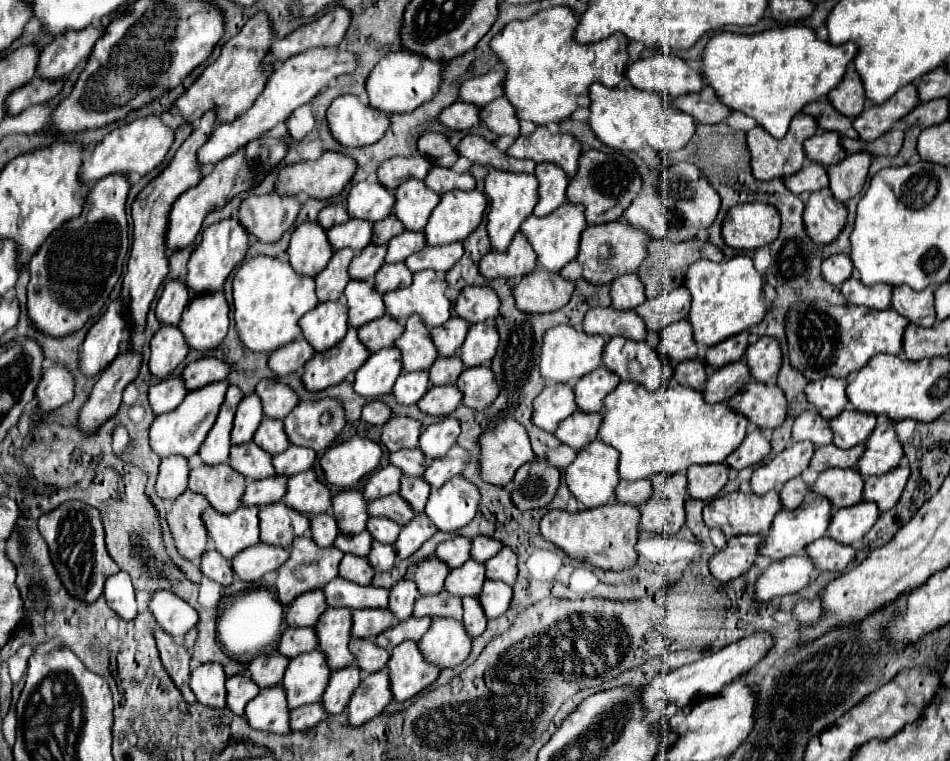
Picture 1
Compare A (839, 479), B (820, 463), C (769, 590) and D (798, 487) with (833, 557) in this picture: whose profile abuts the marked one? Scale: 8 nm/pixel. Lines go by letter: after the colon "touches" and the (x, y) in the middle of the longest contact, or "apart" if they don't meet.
A: apart
B: apart
C: touches (810, 559)
D: apart

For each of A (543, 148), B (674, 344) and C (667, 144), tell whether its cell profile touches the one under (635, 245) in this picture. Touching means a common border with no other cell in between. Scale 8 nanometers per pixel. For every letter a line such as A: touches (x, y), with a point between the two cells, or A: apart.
A: apart
B: apart
C: apart

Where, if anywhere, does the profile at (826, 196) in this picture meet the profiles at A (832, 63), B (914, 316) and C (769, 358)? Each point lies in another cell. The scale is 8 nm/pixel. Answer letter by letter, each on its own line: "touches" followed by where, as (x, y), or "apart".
A: apart
B: apart
C: apart

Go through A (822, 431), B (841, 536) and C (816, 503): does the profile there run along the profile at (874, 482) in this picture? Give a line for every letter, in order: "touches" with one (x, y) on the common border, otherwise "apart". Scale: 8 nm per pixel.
A: apart
B: touches (873, 503)
C: apart

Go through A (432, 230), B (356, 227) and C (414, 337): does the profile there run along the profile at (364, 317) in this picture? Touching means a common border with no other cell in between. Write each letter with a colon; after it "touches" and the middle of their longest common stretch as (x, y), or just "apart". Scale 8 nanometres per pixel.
A: apart
B: apart
C: apart

